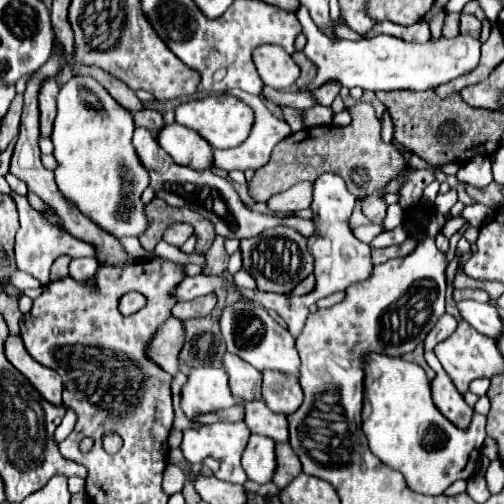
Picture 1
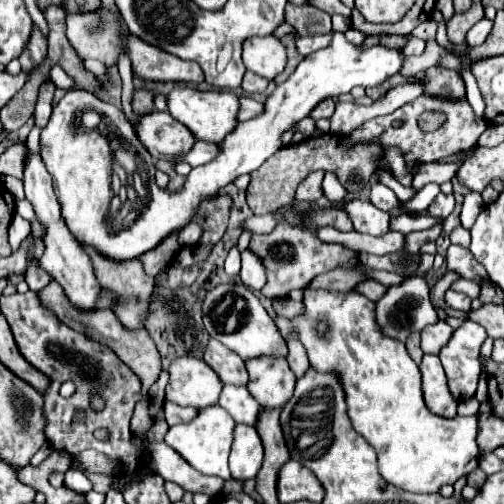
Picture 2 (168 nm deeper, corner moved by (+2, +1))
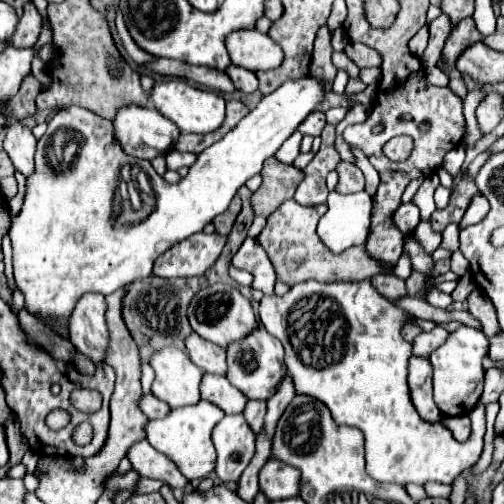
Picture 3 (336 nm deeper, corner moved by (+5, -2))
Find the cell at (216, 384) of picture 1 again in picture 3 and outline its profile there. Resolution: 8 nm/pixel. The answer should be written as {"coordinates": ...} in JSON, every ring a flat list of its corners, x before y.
{"coordinates":[[162,347,152,353,150,365,154,369,152,393,170,407,184,407,200,401,202,371,186,357,186,351,176,347]]}

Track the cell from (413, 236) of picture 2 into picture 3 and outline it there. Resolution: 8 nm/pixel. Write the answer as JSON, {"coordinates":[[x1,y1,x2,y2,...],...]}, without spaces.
{"coordinates":[[468,171,462,173,462,179,458,185,454,185,452,189,452,195,450,195,450,203,448,207,444,209,436,209,432,213,432,229,442,233,446,225,450,223,460,223,468,205,470,205,470,199,478,193,478,187,474,183,474,179,468,175]]}

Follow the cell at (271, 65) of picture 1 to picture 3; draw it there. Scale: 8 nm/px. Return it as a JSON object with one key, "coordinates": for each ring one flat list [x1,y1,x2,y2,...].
{"coordinates":[[256,29,234,31,224,39,224,43,232,63,250,71,276,69,284,57,282,49,268,35]]}

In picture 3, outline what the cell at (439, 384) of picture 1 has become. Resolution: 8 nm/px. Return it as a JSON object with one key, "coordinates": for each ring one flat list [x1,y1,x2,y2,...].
{"coordinates":[[424,357,408,359,408,387,412,403,420,417,428,423,438,423,442,415,432,399,432,367,428,359]]}

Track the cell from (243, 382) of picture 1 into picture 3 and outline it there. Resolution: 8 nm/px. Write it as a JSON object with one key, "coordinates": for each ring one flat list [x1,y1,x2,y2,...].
{"coordinates":[[190,333,186,339,186,349,188,357,194,365,198,365,204,373,220,373,224,375,226,371,226,359,224,359,224,349,202,339,196,333]]}

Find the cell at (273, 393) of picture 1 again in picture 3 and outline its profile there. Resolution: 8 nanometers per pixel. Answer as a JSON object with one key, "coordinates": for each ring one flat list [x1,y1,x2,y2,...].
{"coordinates":[[262,325,256,327,250,335,242,337,226,347,226,363,228,363,226,379,236,389,240,389,248,399,260,399,260,401,270,399,274,395,276,387,280,385,280,379,284,379,284,375,286,375,286,371,284,371,284,347]]}

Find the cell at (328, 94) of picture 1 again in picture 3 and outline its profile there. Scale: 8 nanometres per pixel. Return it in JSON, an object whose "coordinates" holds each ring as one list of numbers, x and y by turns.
{"coordinates":[[312,111,312,115,308,115,308,119,304,119,304,123,300,123,298,131,302,135,310,135,310,137,318,137,322,133,326,125,326,115,322,111]]}

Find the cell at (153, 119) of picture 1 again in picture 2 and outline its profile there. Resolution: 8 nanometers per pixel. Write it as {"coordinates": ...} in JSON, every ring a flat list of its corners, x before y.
{"coordinates":[[135,90,135,96,133,96,133,110,137,116,145,116,145,114,151,114,153,112,153,94,147,92,147,90]]}

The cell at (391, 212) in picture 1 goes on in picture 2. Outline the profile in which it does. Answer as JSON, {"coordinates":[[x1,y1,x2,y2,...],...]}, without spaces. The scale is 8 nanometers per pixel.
{"coordinates":[[421,164,421,168,414,175,411,186,418,192,429,182,443,184,455,176,457,168,459,164]]}

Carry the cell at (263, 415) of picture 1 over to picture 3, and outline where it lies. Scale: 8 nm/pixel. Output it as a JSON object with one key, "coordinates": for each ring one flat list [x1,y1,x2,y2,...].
{"coordinates":[[204,373,200,383,200,395,202,399,208,399,214,405,218,405,224,413,244,411,246,405,246,397,240,391,236,391,236,387,232,387,224,375]]}

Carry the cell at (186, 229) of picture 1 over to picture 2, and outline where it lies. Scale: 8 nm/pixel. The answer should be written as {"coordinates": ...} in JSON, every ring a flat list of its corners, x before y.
{"coordinates":[[187,224,183,228,183,232,179,232,179,244,181,246,195,246,199,236,201,236,201,230,197,228,197,224]]}

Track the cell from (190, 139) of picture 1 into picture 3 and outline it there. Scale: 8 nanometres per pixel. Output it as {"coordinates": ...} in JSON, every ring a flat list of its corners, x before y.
{"coordinates":[[132,103,120,107,116,113,116,119,112,123,114,123,114,139,120,143,120,147,128,155,132,155,136,159,154,159,158,153,166,153,180,135,178,127,170,119,160,115,156,109,132,105]]}

